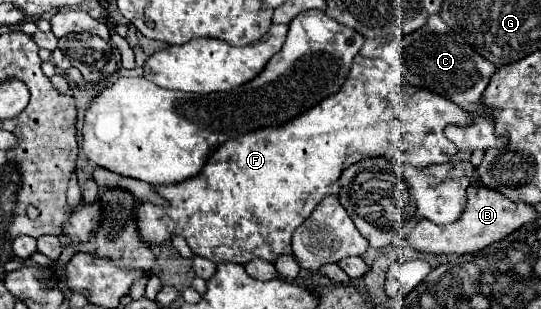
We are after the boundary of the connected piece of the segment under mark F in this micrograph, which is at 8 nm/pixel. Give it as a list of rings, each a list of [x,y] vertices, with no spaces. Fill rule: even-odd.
[[[357,55],[351,65],[349,77],[339,93],[323,99],[317,107],[305,111],[283,127],[267,127],[247,133],[235,141],[227,141],[211,155],[201,175],[187,179],[185,183],[155,187],[155,191],[169,201],[169,207],[161,209],[151,203],[139,201],[139,235],[147,243],[163,243],[177,233],[185,237],[195,255],[207,257],[213,263],[223,263],[229,259],[233,263],[245,265],[253,257],[261,257],[273,263],[281,253],[291,253],[291,235],[309,217],[315,205],[325,195],[339,193],[339,175],[351,163],[357,163],[363,157],[377,155],[387,155],[397,165],[413,167],[427,167],[451,161],[451,155],[457,149],[443,133],[449,123],[467,127],[469,115],[441,95],[407,85],[403,75],[395,73],[385,61]]]

